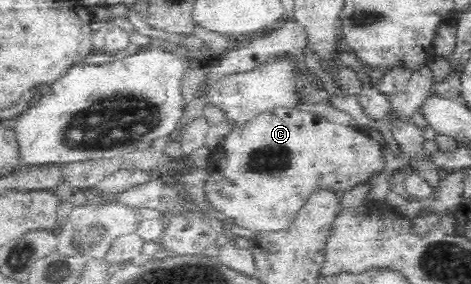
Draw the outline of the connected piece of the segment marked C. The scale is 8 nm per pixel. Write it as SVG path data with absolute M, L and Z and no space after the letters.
M300 103L296 108L278 107L272 111L266 111L256 115L250 121L242 124L236 124L236 127L222 138L222 141L209 154L208 158L208 179L204 183L204 194L206 199L228 217L228 220L233 223L235 227L250 229L257 233L260 232L275 232L284 231L287 227L292 225L295 215L300 211L308 196L318 189L332 189L335 193L342 194L345 191L350 191L355 186L369 181L377 173L381 173L384 167L384 153L382 152L385 144L382 140L371 132L362 133L357 129L357 122L352 117L338 109L334 109L331 105L323 105L320 103Z

